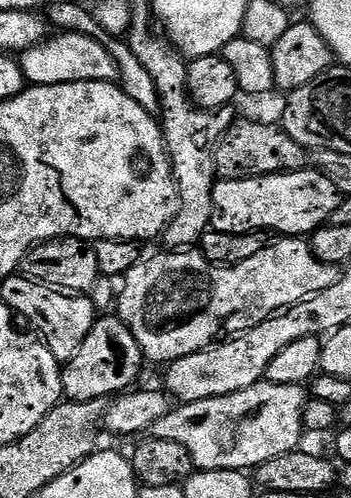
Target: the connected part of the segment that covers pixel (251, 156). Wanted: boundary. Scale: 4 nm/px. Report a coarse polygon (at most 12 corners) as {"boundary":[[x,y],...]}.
{"boundary":[[235,121],[214,148],[219,180],[305,171],[281,126]]}

